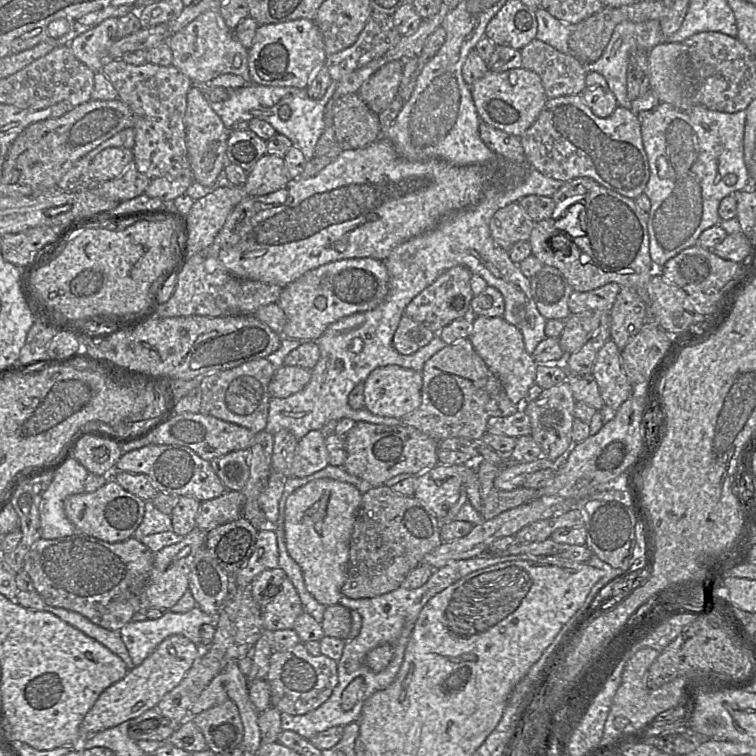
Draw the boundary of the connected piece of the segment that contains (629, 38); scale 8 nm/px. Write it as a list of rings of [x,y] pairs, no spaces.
[[[660,20],[640,23],[622,22],[615,27],[601,57],[595,62],[584,64],[584,66],[588,72],[598,72],[605,78],[607,88],[615,95],[618,106],[631,109],[631,101],[628,99],[626,88],[627,69],[630,58],[633,53],[638,51],[649,52],[653,47],[661,44],[663,37]]]

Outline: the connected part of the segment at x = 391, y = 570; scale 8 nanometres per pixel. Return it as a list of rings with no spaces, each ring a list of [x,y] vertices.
[[[384,485],[369,489],[366,493],[364,493],[361,497],[361,503],[356,513],[355,522],[353,526],[353,531],[350,540],[349,546],[349,560],[347,566],[347,575],[345,582],[341,588],[341,593],[343,596],[348,597],[350,599],[368,599],[374,598],[385,593],[391,592],[398,587],[400,587],[403,580],[406,576],[417,567],[423,557],[428,553],[432,552],[436,548],[438,548],[442,544],[442,540],[440,537],[439,530],[439,519],[426,507],[423,503],[417,500],[415,497],[408,497],[404,495],[397,494],[391,490],[391,488],[386,487]]]

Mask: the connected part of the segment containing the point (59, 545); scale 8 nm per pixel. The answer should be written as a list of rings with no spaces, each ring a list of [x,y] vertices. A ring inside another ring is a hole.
[[[83,533],[56,539],[40,538],[26,554],[23,571],[29,575],[35,591],[47,605],[77,612],[105,629],[119,631],[141,611],[141,594],[152,571],[154,554],[135,537],[115,543]]]

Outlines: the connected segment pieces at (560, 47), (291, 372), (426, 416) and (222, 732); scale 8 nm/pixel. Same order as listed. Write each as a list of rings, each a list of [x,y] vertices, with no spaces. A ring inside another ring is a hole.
[[[538,8],[535,15],[537,19],[535,39],[549,44],[562,53],[570,54],[568,40],[575,31],[575,24],[561,22],[543,8]]]
[[[286,366],[276,370],[270,384],[271,397],[285,399],[301,391],[310,381],[312,370],[299,366]]]
[[[469,339],[447,345],[434,354],[424,364],[421,374],[421,405],[401,420],[404,425],[437,441],[457,438],[480,442],[490,418],[511,416],[522,408],[510,401],[501,382],[477,354]]]
[[[231,699],[191,716],[191,719],[204,735],[207,747],[216,755],[230,752],[242,742],[243,724]]]

